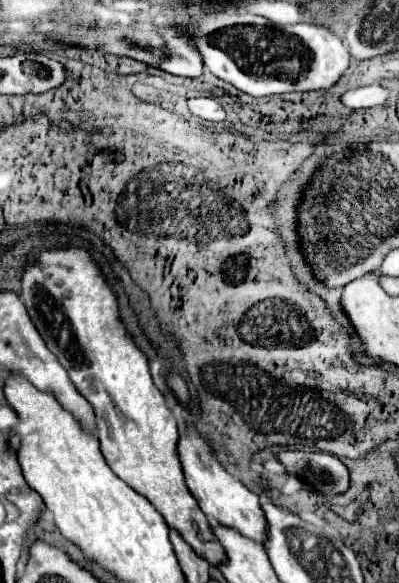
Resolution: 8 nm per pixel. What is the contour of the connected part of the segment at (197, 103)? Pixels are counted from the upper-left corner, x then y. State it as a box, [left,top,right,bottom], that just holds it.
[188,97,226,121]

